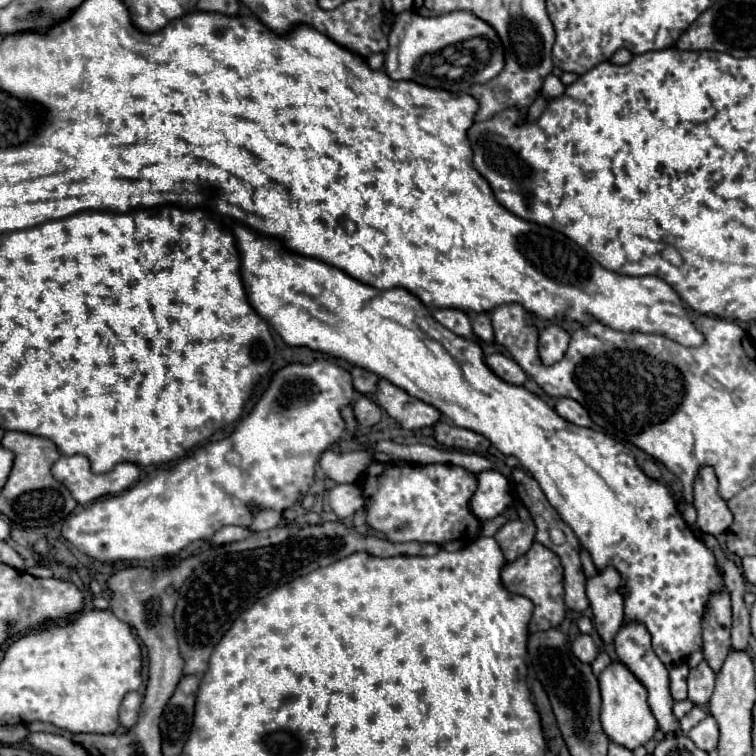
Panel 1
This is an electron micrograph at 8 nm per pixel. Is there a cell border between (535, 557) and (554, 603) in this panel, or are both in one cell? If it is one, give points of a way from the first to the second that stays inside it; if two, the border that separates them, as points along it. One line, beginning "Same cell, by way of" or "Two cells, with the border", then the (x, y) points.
Same cell, by way of (548, 604)

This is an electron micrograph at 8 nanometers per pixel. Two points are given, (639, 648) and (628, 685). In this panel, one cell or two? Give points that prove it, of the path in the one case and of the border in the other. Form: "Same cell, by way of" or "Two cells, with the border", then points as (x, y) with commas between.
Two cells, with the border (618, 661), (624, 664), (648, 691), (648, 706), (654, 718), (656, 718), (658, 729)

